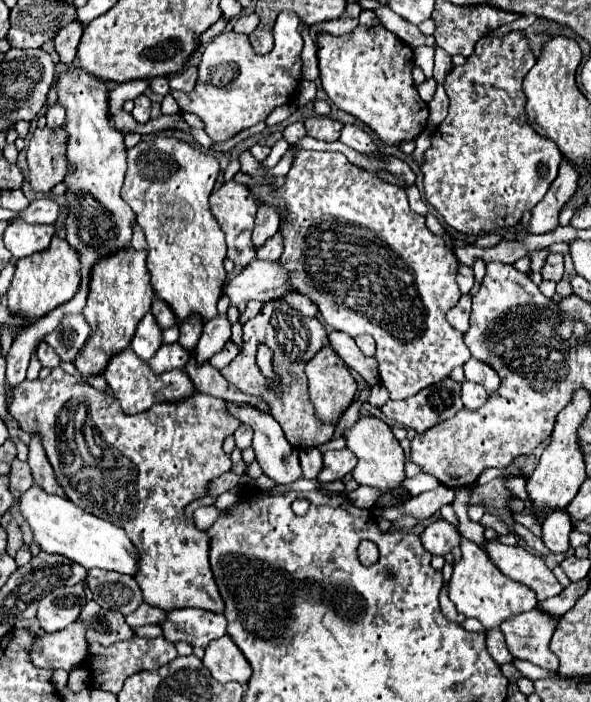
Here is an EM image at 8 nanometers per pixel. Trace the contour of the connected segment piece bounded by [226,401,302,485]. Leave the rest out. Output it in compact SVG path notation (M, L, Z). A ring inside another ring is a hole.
M226 401L226 409L228 413L232 413L236 419L240 419L242 423L246 423L248 427L252 427L254 431L254 441L252 441L252 449L256 453L256 461L260 463L262 471L274 479L278 485L286 485L286 483L292 483L296 479L302 477L302 469L300 469L300 461L298 461L298 451L292 449L292 445L288 445L282 429L280 429L280 423L270 415L270 413L264 413L260 409L254 409L252 405L244 405L244 407L236 407L232 405L230 401Z

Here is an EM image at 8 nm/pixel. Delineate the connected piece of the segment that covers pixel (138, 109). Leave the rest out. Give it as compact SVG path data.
M138 95L134 99L134 111L132 111L132 117L138 121L138 123L148 123L150 121L150 99L146 95Z

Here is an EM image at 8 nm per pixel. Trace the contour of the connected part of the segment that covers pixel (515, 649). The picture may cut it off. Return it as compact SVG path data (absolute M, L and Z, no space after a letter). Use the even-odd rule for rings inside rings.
M538 609L512 617L500 625L506 635L506 645L516 659L526 659L548 671L558 671L556 655L548 649L550 637L556 629L556 617L550 617Z

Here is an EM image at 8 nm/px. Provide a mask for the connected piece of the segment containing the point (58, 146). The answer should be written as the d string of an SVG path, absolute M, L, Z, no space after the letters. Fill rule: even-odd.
M36 129L28 147L28 183L32 191L48 193L58 185L72 167L66 161L66 133L64 129Z

